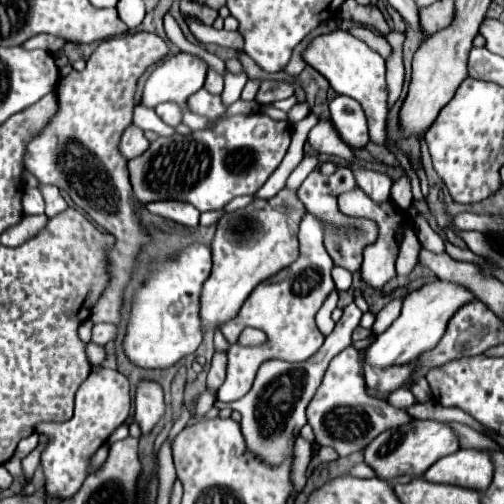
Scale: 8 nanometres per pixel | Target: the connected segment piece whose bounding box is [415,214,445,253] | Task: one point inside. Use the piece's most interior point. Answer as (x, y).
(429, 239)

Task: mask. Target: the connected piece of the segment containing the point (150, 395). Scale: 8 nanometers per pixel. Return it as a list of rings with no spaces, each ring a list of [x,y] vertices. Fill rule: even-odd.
[[[148,381],[140,383],[134,407],[136,407],[134,419],[140,425],[142,435],[148,435],[166,413],[162,387],[158,383],[148,383]]]

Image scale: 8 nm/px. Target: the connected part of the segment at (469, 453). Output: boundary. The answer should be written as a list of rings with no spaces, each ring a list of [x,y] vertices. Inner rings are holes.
[[[460,449],[436,461],[422,477],[432,483],[448,483],[486,491],[494,477],[494,461],[484,449]]]

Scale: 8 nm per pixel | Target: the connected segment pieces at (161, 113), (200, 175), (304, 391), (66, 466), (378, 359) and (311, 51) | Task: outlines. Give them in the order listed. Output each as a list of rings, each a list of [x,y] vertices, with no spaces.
[[[162,103],[160,107],[158,107],[158,117],[164,121],[164,123],[168,123],[168,125],[172,125],[172,127],[176,127],[178,123],[180,123],[180,117],[182,113],[180,113],[180,109],[178,109],[178,105],[172,105],[172,103]]]
[[[200,89],[188,99],[188,109],[206,117],[212,125],[208,129],[192,131],[190,135],[158,137],[148,151],[128,161],[130,183],[138,201],[184,201],[198,211],[222,209],[234,197],[254,195],[274,169],[284,159],[292,127],[288,121],[274,121],[264,113],[226,115],[226,105],[220,95]]]
[[[350,303],[344,309],[342,319],[336,323],[334,331],[324,339],[324,345],[318,349],[318,353],[314,353],[314,357],[310,357],[302,363],[288,363],[288,361],[278,361],[278,359],[266,361],[260,367],[252,389],[242,399],[228,403],[230,409],[240,411],[240,415],[242,415],[240,427],[242,427],[242,435],[246,439],[246,449],[250,453],[254,453],[256,457],[260,457],[262,461],[266,461],[272,467],[278,467],[288,457],[292,457],[296,435],[306,425],[306,407],[312,401],[330,359],[338,351],[346,349],[352,343],[350,335],[358,327],[360,317],[362,317],[362,311],[354,303]]]
[[[114,369],[92,371],[76,393],[74,417],[66,423],[40,423],[44,425],[44,431],[48,431],[48,445],[40,457],[46,477],[46,491],[50,495],[60,495],[62,499],[72,497],[80,489],[82,479],[86,479],[90,457],[102,443],[106,443],[110,433],[128,419],[128,415],[130,415],[128,379]]]
[[[440,279],[426,283],[424,287],[420,287],[418,291],[410,293],[404,299],[404,309],[400,317],[384,333],[376,337],[376,341],[368,347],[364,361],[370,367],[378,367],[378,369],[386,369],[392,365],[408,365],[420,353],[432,349],[440,341],[440,337],[446,331],[446,321],[452,317],[452,313],[456,313],[456,309],[460,309],[464,303],[472,299],[474,295],[458,285],[450,285]]]
[[[336,29],[332,33],[320,35],[314,45],[304,51],[304,61],[322,73],[330,87],[340,93],[356,99],[366,117],[370,129],[370,141],[382,145],[386,137],[386,115],[388,115],[388,85],[386,85],[386,63],[384,59],[370,49],[362,39],[350,35],[348,31]]]

